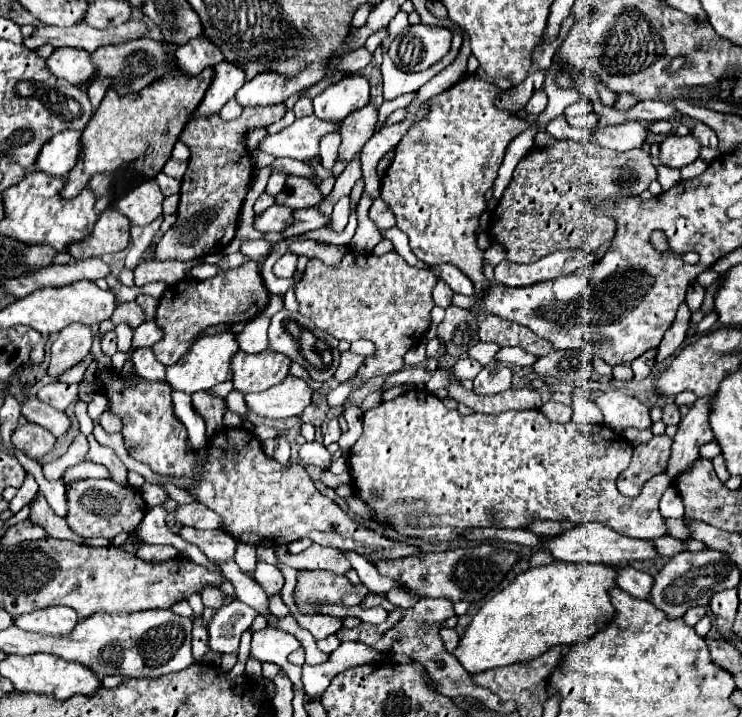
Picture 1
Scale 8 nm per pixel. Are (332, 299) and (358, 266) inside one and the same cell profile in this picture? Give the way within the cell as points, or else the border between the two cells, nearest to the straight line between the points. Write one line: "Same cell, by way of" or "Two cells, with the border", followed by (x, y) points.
Same cell, by way of (350, 285)

